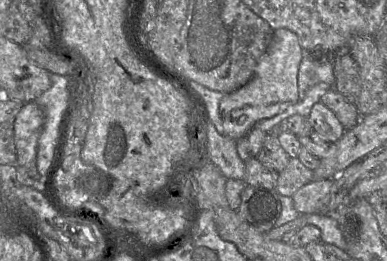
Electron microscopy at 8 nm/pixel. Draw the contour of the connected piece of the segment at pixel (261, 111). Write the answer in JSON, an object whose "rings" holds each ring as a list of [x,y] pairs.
{"rings":[[[285,28],[274,30],[253,77],[234,92],[225,93],[219,103],[219,116],[227,137],[236,141],[246,137],[256,122],[272,118],[299,101],[298,70],[302,56],[303,48],[294,32]]]}

